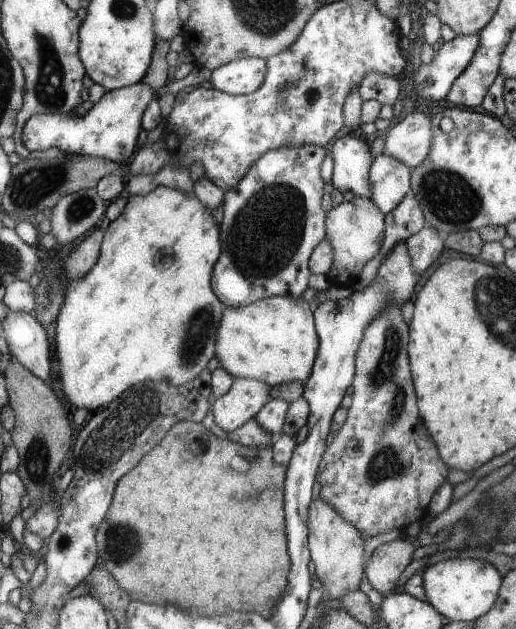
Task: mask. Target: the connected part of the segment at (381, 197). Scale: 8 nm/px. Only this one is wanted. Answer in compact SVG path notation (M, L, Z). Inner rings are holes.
M381 153L372 161L369 181L372 197L370 201L379 207L380 213L392 211L411 189L412 168Z

